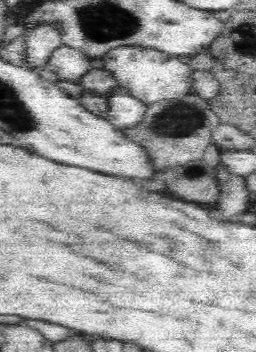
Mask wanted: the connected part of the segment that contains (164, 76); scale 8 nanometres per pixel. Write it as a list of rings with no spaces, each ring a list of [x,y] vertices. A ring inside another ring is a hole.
[[[130,44],[110,48],[101,58],[105,69],[119,79],[119,86],[127,88],[138,100],[148,106],[161,100],[186,95],[193,86],[193,67],[183,62],[179,55],[151,46]]]

